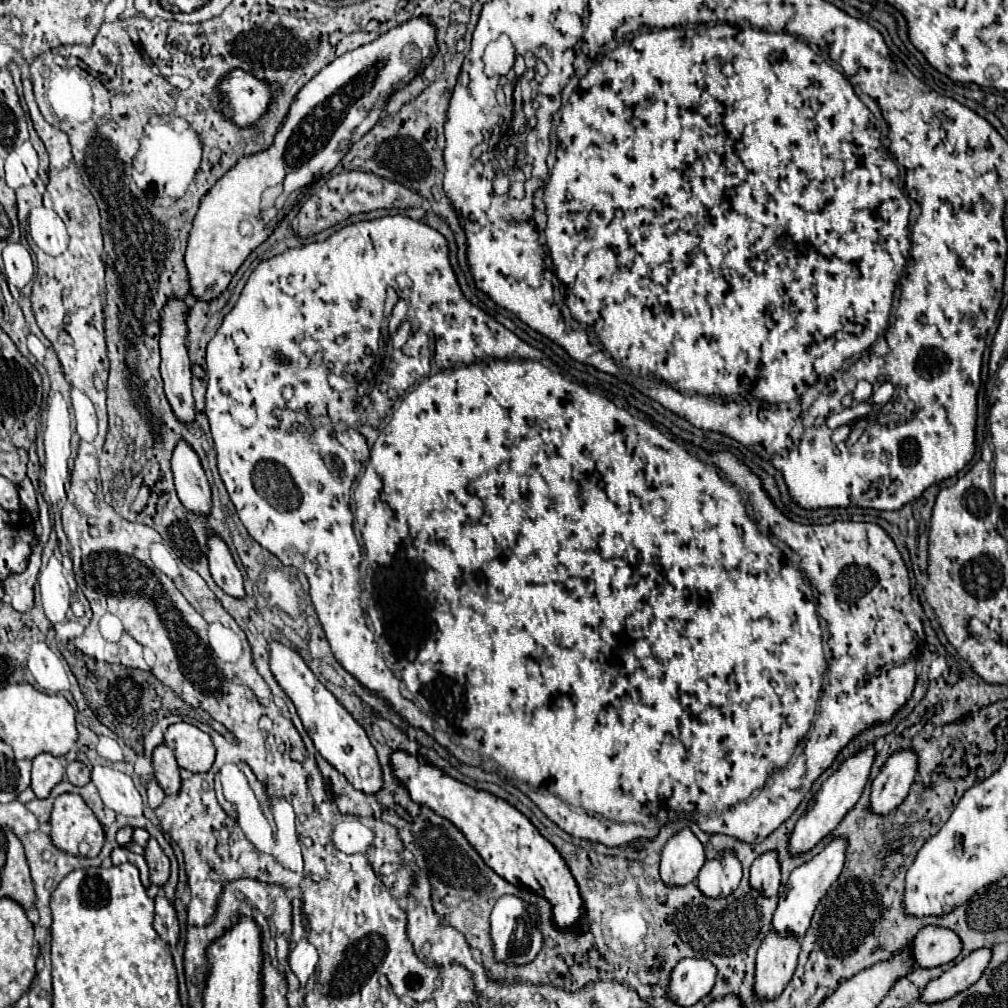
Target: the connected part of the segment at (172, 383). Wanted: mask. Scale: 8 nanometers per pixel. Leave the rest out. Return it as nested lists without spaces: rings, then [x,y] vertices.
[[[170,300],[168,306],[162,312],[162,334],[160,334],[160,354],[162,354],[162,380],[164,380],[164,392],[166,398],[172,406],[172,412],[176,414],[176,418],[182,424],[192,424],[196,420],[196,410],[194,410],[194,398],[192,398],[192,386],[190,386],[190,360],[188,360],[188,352],[186,352],[186,324],[184,324],[184,316],[186,316],[186,304],[180,300]]]

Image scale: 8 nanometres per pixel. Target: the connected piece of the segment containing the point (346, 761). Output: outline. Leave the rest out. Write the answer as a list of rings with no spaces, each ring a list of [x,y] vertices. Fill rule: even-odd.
[[[280,642],[270,644],[270,670],[276,678],[276,682],[282,686],[282,690],[288,694],[288,698],[294,702],[296,712],[312,738],[316,750],[326,758],[346,780],[364,794],[378,794],[382,790],[382,768],[376,756],[374,746],[370,744],[364,728],[352,718],[352,714],[328,692],[320,680],[312,674],[312,670],[306,666],[302,656]]]

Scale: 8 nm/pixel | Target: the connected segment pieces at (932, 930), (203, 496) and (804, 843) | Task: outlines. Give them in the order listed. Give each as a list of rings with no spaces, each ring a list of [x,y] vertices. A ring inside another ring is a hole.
[[[936,926],[922,928],[910,944],[916,968],[936,968],[950,964],[952,960],[956,960],[960,950],[960,938],[954,932]]]
[[[180,442],[174,448],[172,472],[174,472],[176,492],[184,508],[198,516],[210,516],[212,508],[210,486],[196,452],[186,442]]]
[[[866,748],[864,752],[860,752],[858,756],[852,756],[848,758],[840,768],[838,772],[834,772],[820,788],[820,792],[814,796],[812,800],[812,806],[808,808],[808,812],[796,822],[794,830],[792,830],[792,836],[790,836],[790,842],[788,842],[788,852],[790,856],[800,856],[808,850],[812,850],[820,840],[824,840],[832,830],[836,830],[836,826],[842,822],[842,818],[848,814],[848,810],[854,808],[854,804],[858,802],[858,798],[862,796],[862,790],[864,790],[864,784],[868,780],[868,774],[870,774],[870,766],[872,766],[872,760],[874,760],[874,754],[876,750],[874,748]]]

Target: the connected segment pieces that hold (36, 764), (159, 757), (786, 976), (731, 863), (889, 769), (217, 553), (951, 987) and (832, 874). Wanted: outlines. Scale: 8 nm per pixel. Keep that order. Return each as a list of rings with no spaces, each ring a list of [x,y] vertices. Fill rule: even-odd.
[[[40,754],[32,760],[32,790],[36,798],[46,798],[50,790],[62,780],[64,766],[52,754]]]
[[[164,744],[158,746],[154,750],[152,764],[154,764],[156,782],[162,786],[162,790],[166,792],[166,796],[176,796],[178,790],[180,790],[180,768],[176,764],[174,750],[170,750]]]
[[[768,932],[756,956],[756,1000],[770,1002],[782,994],[786,984],[792,980],[798,952],[798,940],[780,940],[774,932]]]
[[[724,852],[722,858],[706,860],[696,878],[698,890],[708,898],[728,898],[740,884],[742,868],[734,854]]]
[[[912,750],[892,754],[880,768],[878,776],[872,780],[870,812],[876,816],[894,812],[908,796],[914,776],[916,776],[916,754]]]
[[[212,536],[208,540],[208,560],[210,560],[210,574],[214,578],[214,582],[230,596],[234,598],[244,598],[244,578],[238,570],[238,566],[234,564],[234,558],[228,550],[228,546],[218,538]]]
[[[988,948],[972,952],[962,962],[954,964],[944,974],[930,980],[926,984],[926,988],[920,992],[920,1002],[922,1004],[940,1004],[940,1002],[968,990],[972,984],[978,982],[978,978],[982,976],[988,962],[990,962]]]
[[[832,840],[818,856],[814,856],[810,862],[798,866],[788,882],[780,888],[778,892],[778,908],[774,912],[774,918],[772,918],[772,930],[786,938],[786,936],[794,936],[794,938],[804,938],[806,930],[810,928],[810,920],[812,920],[812,914],[816,910],[816,904],[820,902],[820,898],[824,896],[824,892],[832,886],[832,882],[838,880],[840,872],[842,872],[842,866],[844,866],[844,848],[846,848],[846,840]]]

